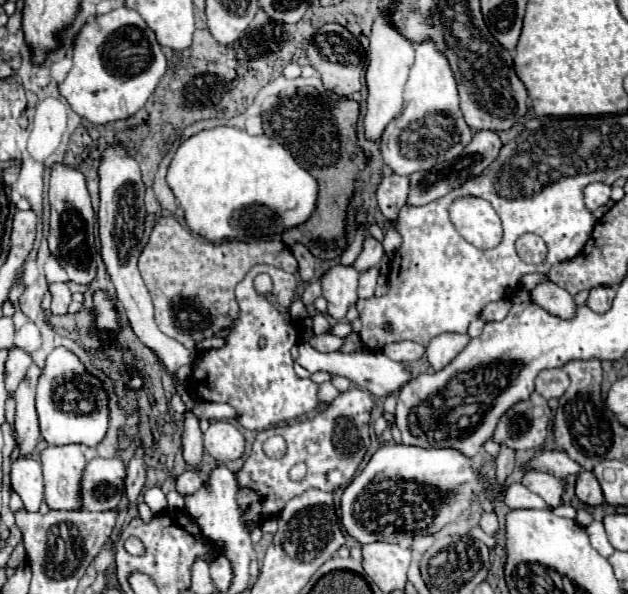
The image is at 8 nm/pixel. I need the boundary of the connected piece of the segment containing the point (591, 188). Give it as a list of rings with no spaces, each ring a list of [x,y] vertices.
[[[591,183],[585,187],[583,191],[585,195],[585,205],[587,209],[593,213],[595,209],[603,207],[609,203],[609,195],[611,195],[611,187],[605,183]]]

